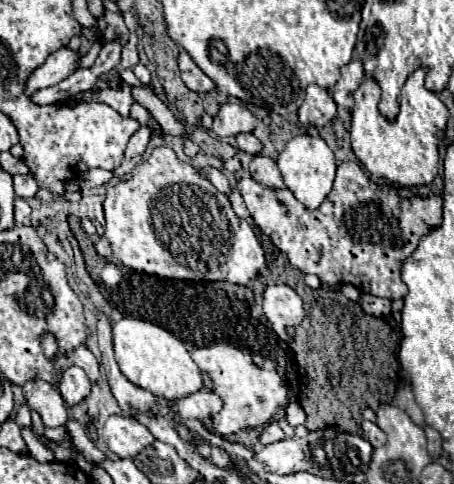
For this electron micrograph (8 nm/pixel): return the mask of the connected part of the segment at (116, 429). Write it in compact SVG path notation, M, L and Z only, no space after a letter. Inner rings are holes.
M110 415L104 423L104 441L118 457L132 457L138 455L144 447L152 445L152 433L142 425L136 423L132 417Z

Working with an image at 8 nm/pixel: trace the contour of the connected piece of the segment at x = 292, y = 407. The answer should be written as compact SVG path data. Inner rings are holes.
M290 403L290 405L286 407L286 421L288 421L290 425L302 425L302 423L306 421L304 409L302 409L298 403Z

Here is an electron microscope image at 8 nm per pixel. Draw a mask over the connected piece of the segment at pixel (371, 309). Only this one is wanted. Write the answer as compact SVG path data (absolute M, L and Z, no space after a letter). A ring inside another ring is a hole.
M362 293L358 303L362 305L362 309L368 315L376 315L376 317L386 317L390 315L390 299L382 299L382 297L374 297L374 295L366 295Z

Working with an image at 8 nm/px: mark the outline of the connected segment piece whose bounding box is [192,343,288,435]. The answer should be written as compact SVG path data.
M214 343L204 349L192 349L192 359L206 371L216 383L216 393L224 399L220 413L212 417L214 431L220 435L230 435L246 427L262 427L272 415L288 405L288 389L276 371L264 371L250 363L250 357L238 349L230 349L230 343Z

